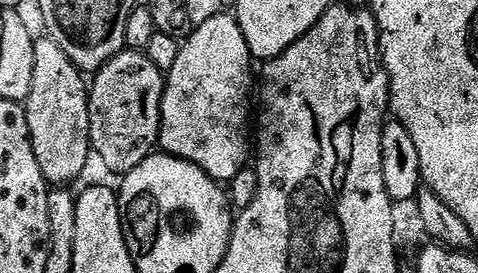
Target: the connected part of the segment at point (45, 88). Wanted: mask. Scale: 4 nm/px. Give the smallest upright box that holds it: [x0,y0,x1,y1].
[26,35,92,187]

